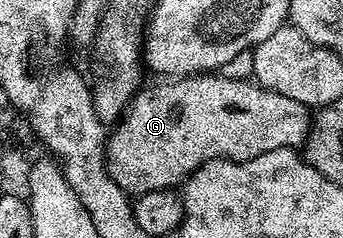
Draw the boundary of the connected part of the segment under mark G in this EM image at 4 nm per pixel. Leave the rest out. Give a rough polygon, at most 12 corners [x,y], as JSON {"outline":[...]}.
{"outline":[[253,80],[139,88],[106,139],[125,193],[305,146],[312,109]]}

